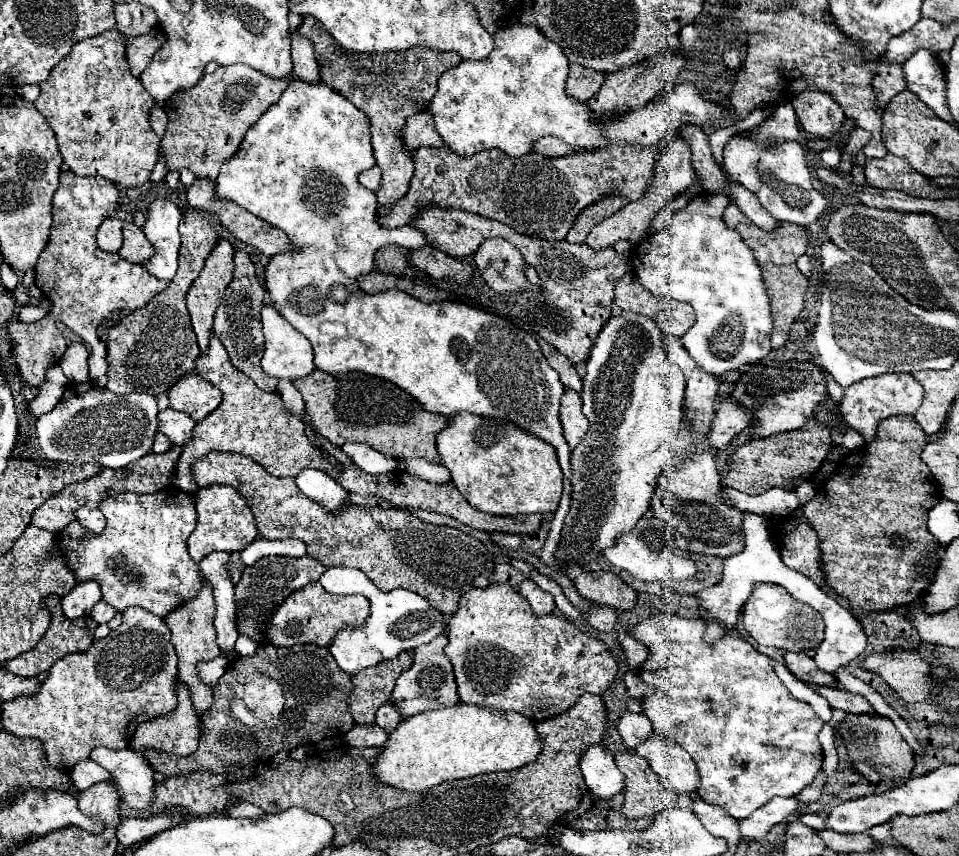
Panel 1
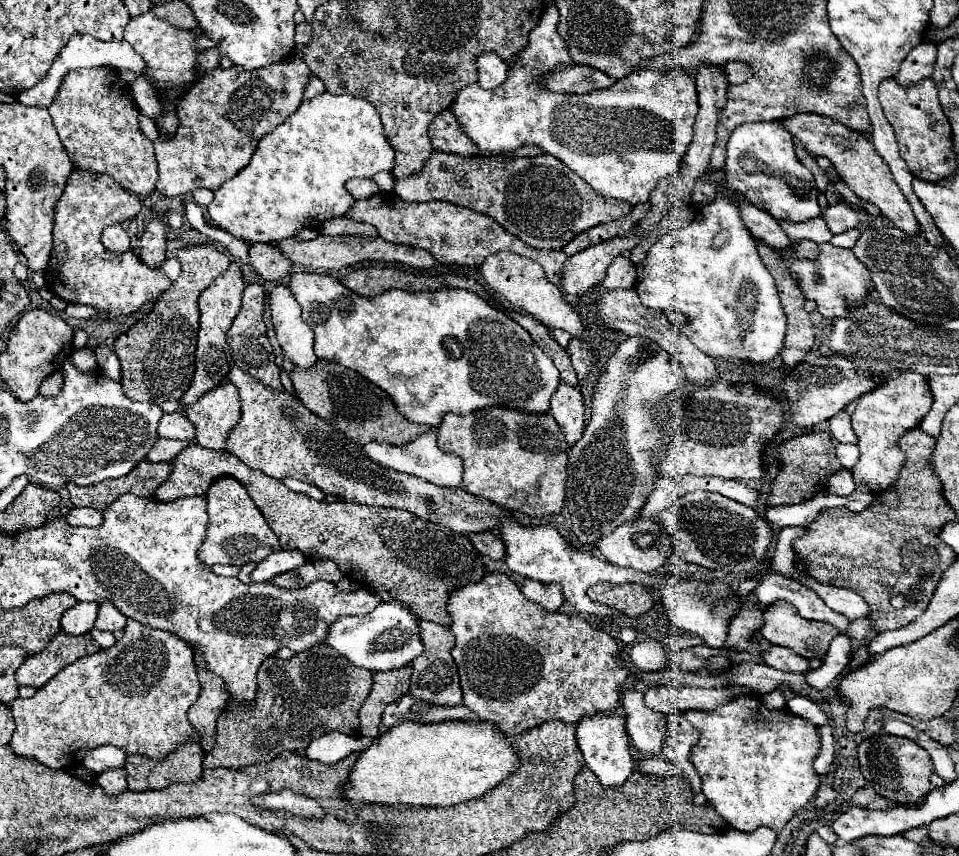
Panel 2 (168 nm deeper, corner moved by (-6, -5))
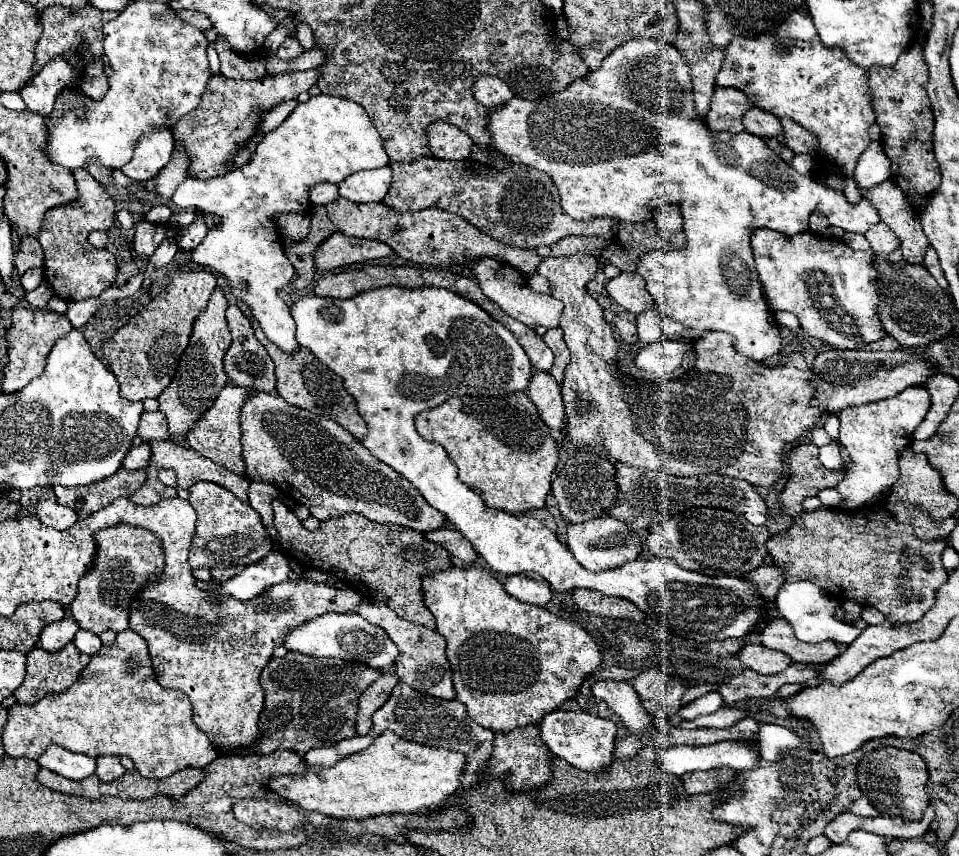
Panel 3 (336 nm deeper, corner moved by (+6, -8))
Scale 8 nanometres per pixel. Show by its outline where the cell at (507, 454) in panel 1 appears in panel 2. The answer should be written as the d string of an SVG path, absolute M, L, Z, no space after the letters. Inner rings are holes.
M485 407L469 415L447 413L435 431L439 449L463 459L463 487L471 495L529 517L545 517L563 509L567 443L551 413Z

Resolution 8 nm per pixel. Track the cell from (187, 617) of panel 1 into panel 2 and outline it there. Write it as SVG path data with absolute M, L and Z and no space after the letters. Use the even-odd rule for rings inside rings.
M203 669L197 671L201 681L201 693L197 703L189 709L189 721L195 729L199 729L203 751L209 751L215 745L215 721L219 717L219 709L227 703L227 693L223 689L223 681L213 673Z

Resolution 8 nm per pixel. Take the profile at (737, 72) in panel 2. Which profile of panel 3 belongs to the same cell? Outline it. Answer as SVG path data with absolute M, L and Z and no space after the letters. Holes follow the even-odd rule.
M797 10L775 34L735 38L727 46L717 86L739 88L749 100L775 116L789 116L811 130L821 142L821 154L845 176L853 176L857 158L869 146L869 126L875 122L867 72L855 68L839 48L823 48L811 16Z

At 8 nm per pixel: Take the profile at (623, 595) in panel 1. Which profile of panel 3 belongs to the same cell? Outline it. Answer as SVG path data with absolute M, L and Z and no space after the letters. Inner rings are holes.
M573 590L575 604L591 614L607 616L607 618L627 618L627 620L643 620L643 612L635 608L633 602L617 596L605 596L597 590Z

